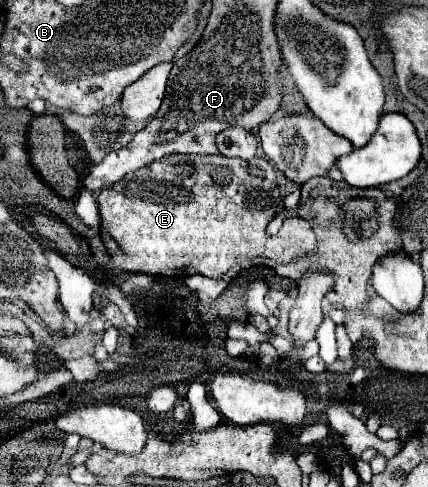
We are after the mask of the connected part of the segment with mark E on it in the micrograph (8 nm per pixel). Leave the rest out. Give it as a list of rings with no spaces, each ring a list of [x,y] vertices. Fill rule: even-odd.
[[[169,155],[161,161],[153,161],[147,167],[127,173],[123,181],[103,189],[97,197],[101,213],[101,237],[113,257],[117,271],[137,271],[165,277],[189,277],[199,273],[213,279],[225,275],[233,265],[241,263],[243,257],[267,257],[275,263],[291,263],[315,253],[317,239],[305,219],[289,218],[275,237],[265,233],[267,223],[277,213],[277,203],[279,187],[275,181],[275,169],[267,159],[257,157],[257,165],[251,165],[223,155]],[[199,167],[207,167],[207,173],[195,171]]]

